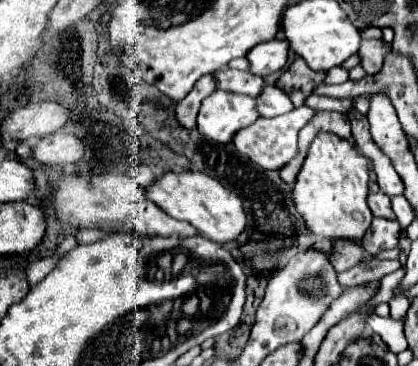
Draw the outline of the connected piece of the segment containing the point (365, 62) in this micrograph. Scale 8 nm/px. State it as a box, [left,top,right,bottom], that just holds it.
[358,40,390,74]

